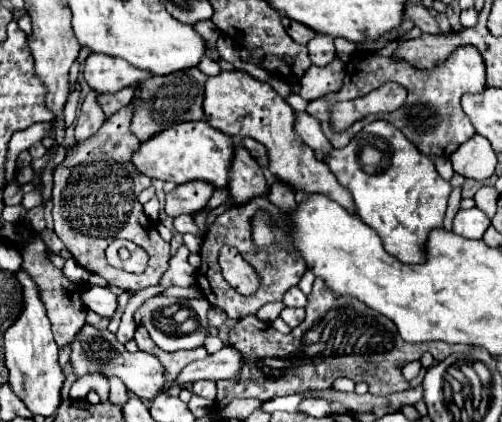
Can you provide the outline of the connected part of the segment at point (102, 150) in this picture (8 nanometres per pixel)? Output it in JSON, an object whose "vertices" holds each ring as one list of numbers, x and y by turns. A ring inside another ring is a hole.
{"vertices":[[138,91,134,95,136,97,126,105,126,109,120,109,120,113,114,113,114,117,108,117,104,121,98,133,88,137,84,143,74,143,72,147,68,147,64,161,54,169,52,195,54,231,66,245,72,259,90,273,104,277,110,285,124,291,138,291,158,285,170,265,170,243,166,243,156,227,150,225,152,221,148,221,138,201,138,193,150,185,150,179,136,171,136,167,132,165,132,153,140,145,140,141,130,131,130,119,134,101,138,101],[152,229,154,241,150,239],[116,237,126,237,138,245,144,245,152,259,152,273,134,275,108,265,104,251]]}

